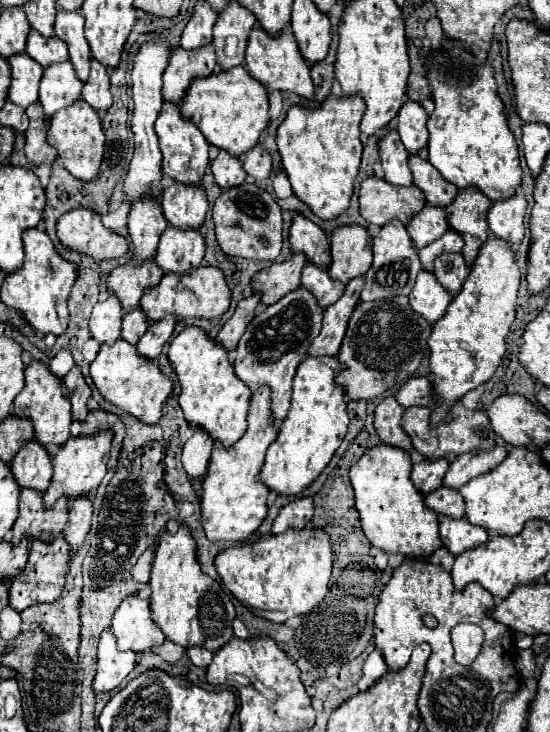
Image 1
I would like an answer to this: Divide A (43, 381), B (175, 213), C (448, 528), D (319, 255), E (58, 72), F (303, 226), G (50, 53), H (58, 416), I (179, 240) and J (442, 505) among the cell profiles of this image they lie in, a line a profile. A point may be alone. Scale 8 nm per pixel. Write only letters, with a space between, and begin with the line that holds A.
A H
B
C
D F
E
G
I
J

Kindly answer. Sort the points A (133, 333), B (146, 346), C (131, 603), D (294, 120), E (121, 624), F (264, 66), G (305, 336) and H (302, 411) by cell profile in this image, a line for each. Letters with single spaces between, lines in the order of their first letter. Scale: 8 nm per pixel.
A
B
C E
D
F
G
H

